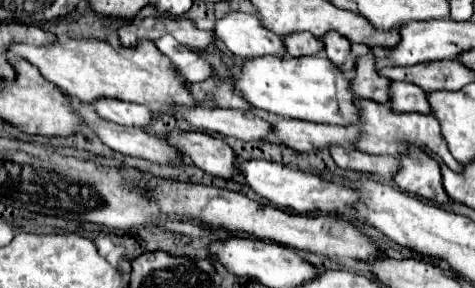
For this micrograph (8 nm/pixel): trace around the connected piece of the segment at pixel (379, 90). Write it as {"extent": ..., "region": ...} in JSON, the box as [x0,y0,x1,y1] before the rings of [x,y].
{"extent":[351,52,391,104],"region":[[[373,52],[357,58],[357,68],[355,68],[355,78],[351,82],[351,88],[359,98],[375,100],[379,104],[389,102],[391,82],[389,82],[389,78],[381,78],[381,74],[377,74]]]}

